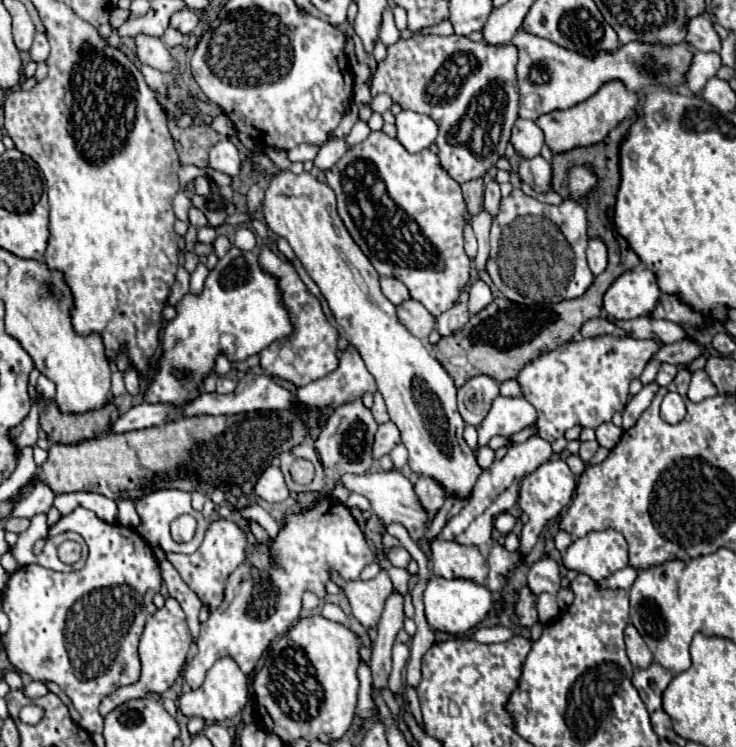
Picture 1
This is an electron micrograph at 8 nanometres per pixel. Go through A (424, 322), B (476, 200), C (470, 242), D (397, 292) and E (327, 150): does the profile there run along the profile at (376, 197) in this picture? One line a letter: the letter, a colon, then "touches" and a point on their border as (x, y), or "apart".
A: touches (424, 306)
B: touches (463, 196)
C: touches (463, 242)
D: touches (400, 281)
E: touches (338, 160)

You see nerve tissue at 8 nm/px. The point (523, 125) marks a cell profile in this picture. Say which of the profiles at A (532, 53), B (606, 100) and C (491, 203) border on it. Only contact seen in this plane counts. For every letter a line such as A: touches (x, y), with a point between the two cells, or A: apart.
A: touches (526, 118)
B: touches (541, 131)
C: apart

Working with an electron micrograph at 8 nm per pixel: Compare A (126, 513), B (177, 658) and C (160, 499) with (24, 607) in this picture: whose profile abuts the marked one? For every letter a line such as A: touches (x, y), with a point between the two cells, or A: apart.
A: touches (126, 525)
B: touches (140, 672)
C: touches (144, 538)

